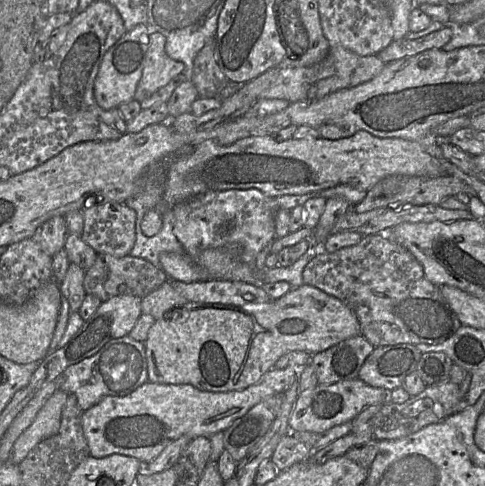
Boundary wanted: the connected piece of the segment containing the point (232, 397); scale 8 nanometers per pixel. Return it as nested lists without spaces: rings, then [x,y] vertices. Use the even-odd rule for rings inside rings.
[[[273,367],[255,384],[227,392],[202,391],[190,384],[160,384],[147,381],[126,396],[106,396],[83,411],[82,428],[90,455],[103,458],[113,454],[134,457],[144,464],[153,461],[173,441],[182,436],[191,440],[224,432],[239,417],[264,399],[284,393],[298,381],[301,369]]]

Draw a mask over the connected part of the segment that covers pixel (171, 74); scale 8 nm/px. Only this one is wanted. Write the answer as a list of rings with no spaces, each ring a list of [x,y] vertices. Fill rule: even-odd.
[[[155,31],[149,35],[145,66],[135,91],[134,100],[143,101],[184,72],[185,65],[171,59],[166,54],[165,44],[166,38],[163,34]]]

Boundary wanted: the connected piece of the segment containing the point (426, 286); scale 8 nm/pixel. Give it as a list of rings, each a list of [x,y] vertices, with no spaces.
[[[384,233],[365,235],[358,244],[341,248],[335,252],[319,251],[319,253],[305,265],[302,272],[302,278],[305,284],[316,287],[323,292],[338,298],[346,306],[348,306],[358,318],[361,335],[363,335],[375,347],[396,345],[401,343],[413,345],[439,344],[450,338],[463,325],[458,319],[456,313],[441,294],[439,287],[426,279],[421,263],[409,250],[388,238]]]

